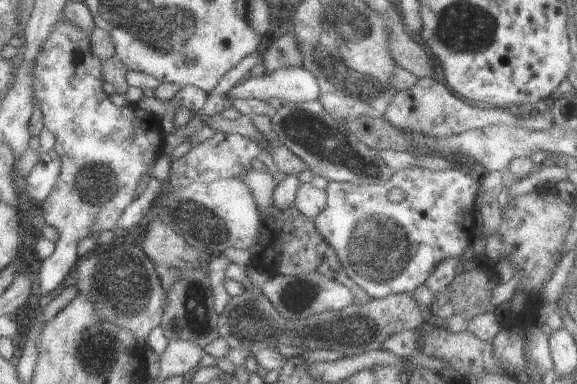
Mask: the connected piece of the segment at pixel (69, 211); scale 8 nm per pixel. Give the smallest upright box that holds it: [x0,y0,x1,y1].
[31,18,164,296]

